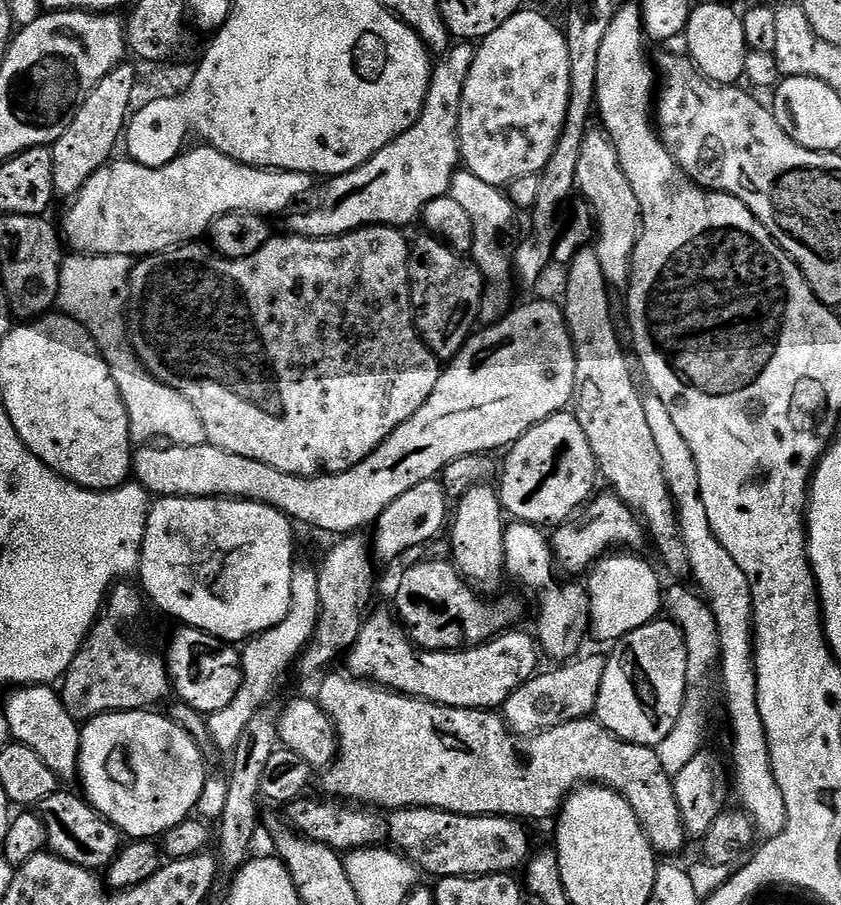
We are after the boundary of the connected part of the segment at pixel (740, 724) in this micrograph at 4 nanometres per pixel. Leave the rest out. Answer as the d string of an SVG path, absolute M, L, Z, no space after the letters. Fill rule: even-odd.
M654 394L644 396L646 418L650 422L650 431L654 434L654 443L658 445L658 455L662 457L662 470L666 474L668 489L672 501L676 503L676 517L680 519L680 537L686 546L688 572L696 579L695 587L699 595L708 604L714 614L714 622L718 626L718 642L720 643L720 663L718 677L724 687L724 704L728 707L728 728L732 731L732 768L730 764L730 788L734 793L739 807L750 817L756 827L757 837L761 841L782 834L786 826L786 798L782 798L782 790L778 786L778 778L774 778L774 770L770 762L770 746L766 738L766 726L762 726L762 714L758 714L758 678L756 677L756 653L754 651L754 633L752 630L752 588L748 584L746 574L738 570L738 562L726 554L726 546L718 542L714 530L710 530L710 518L706 518L706 506L702 506L700 487L698 486L698 466L690 454L690 446L686 446L686 438L678 434L674 421L662 406L662 402Z

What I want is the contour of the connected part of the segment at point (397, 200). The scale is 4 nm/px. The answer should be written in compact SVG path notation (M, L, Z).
M472 42L453 43L433 63L426 102L418 122L382 146L382 150L378 150L378 154L374 154L362 166L341 176L331 177L325 183L328 184L325 188L317 187L307 203L297 207L287 217L287 231L302 238L317 240L345 236L347 232L379 224L403 229L404 224L419 217L426 202L434 202L434 198L448 195L452 176L462 164L456 131L462 90L466 90L466 78L470 74L470 66L474 66L476 49L477 45Z

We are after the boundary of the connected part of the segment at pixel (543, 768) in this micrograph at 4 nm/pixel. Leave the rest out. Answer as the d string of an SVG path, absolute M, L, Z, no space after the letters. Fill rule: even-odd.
M344 670L331 672L329 671L323 677L325 680L321 682L320 689L314 693L316 703L319 704L320 709L327 714L332 720L332 724L336 727L336 742L338 745L336 758L327 768L323 769L321 776L324 777L320 780L321 786L329 792L325 792L329 797L340 802L351 802L356 806L367 806L372 810L440 808L443 812L453 812L463 816L511 816L524 822L548 819L551 821L564 807L564 801L568 793L577 786L583 785L585 782L603 784L606 788L614 789L622 798L626 798L626 802L630 802L630 810L634 810L634 818L638 818L650 846L657 854L664 855L665 852L668 855L665 857L672 858L675 857L672 856L675 852L683 850L686 833L682 822L682 812L678 810L678 800L672 785L674 776L673 773L666 770L666 766L662 766L662 758L658 758L655 748L647 748L646 746L638 746L634 742L626 742L622 738L615 736L610 730L606 730L606 726L602 726L600 721L595 718L574 720L566 722L562 726L547 728L544 732L534 732L531 736L519 736L517 732L513 732L508 727L503 715L497 714L495 711L483 708L447 708L441 704L431 704L428 700L419 700L413 696L403 696L402 693L394 692L390 688L381 688L379 684L374 684L370 680L361 680Z

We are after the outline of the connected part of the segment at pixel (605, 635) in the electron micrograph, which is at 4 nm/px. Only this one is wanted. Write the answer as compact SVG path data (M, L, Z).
M609 554L603 560L597 560L586 576L586 591L588 594L588 614L590 617L591 635L600 640L615 642L628 632L646 626L651 620L657 619L662 612L662 587L656 572L643 560L640 554Z

